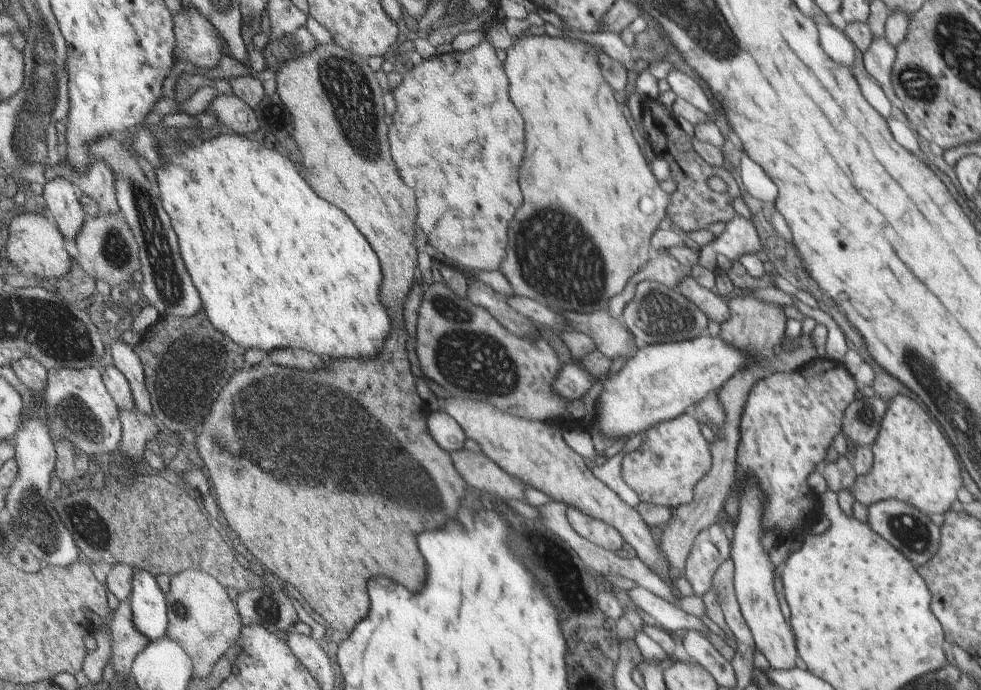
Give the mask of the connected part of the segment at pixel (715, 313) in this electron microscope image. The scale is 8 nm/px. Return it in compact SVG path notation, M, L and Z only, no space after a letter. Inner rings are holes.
M688 271L685 276L678 286L680 294L697 306L697 310L702 312L709 322L717 322L719 325L724 323L730 314L727 302L718 298L713 291L700 287Z

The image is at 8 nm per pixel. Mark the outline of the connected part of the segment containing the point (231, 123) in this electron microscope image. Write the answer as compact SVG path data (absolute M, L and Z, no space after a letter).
M234 93L221 94L221 96L212 99L209 105L214 108L223 127L227 130L231 129L235 133L249 134L249 132L257 132L261 128L253 107Z

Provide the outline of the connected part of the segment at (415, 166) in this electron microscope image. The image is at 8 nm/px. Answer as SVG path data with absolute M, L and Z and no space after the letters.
M484 39L470 51L441 52L428 59L423 59L417 66L409 67L402 74L402 81L395 86L392 96L395 100L395 111L391 115L391 124L388 130L389 150L400 178L409 186L413 186L417 197L417 226L425 234L427 242L446 256L455 260L458 265L466 266L470 270L499 270L507 254L507 230L516 214L515 210L520 208L521 196L517 188L517 168L523 158L523 120L521 114L515 110L515 106L507 98L507 76L501 68L499 60L495 58L494 48L491 48L489 40Z

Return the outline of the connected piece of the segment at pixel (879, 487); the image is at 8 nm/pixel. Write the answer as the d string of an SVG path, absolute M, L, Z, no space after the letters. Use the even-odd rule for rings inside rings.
M894 396L887 402L887 408L881 419L877 436L872 442L872 465L867 474L857 476L845 490L851 494L854 502L863 506L869 506L877 501L895 499L911 505L913 508L927 514L944 514L949 510L949 505L955 500L955 492L961 486L961 474L959 464L953 458L953 448L945 440L943 432L937 424L931 422L931 418L919 408L917 402L905 396Z

